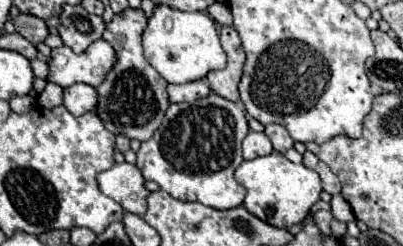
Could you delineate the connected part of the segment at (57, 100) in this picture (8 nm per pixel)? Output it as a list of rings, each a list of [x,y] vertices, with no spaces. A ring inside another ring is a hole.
[[[47,84],[43,92],[39,92],[37,96],[37,102],[41,108],[55,108],[63,102],[63,88],[57,86],[57,84]]]

